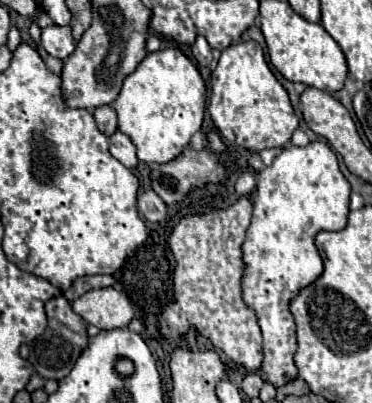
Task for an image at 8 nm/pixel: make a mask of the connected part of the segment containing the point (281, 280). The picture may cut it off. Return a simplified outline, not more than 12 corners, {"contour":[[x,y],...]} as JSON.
{"contour":[[325,142],[257,174],[243,300],[263,374],[297,378],[287,302],[323,272],[351,186]]}

